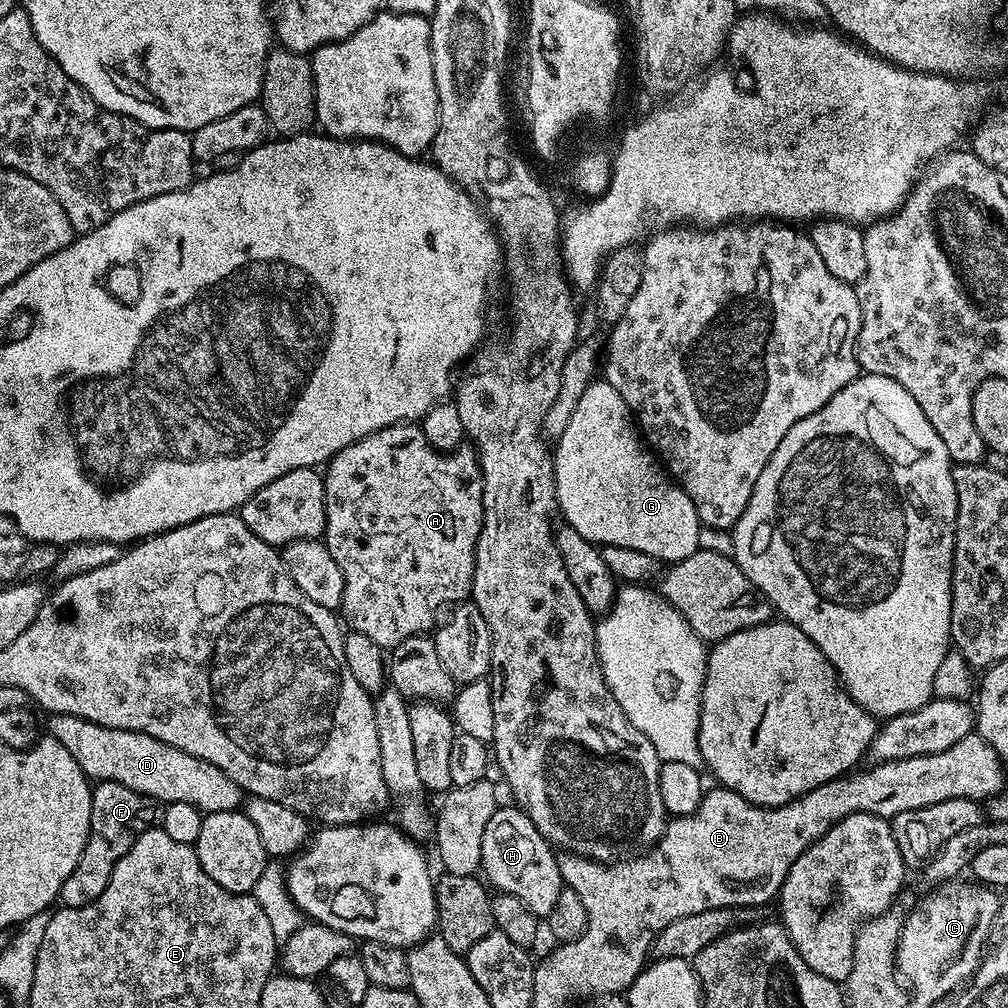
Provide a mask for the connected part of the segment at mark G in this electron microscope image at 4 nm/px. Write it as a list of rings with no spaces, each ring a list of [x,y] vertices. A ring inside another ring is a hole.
[[[597,378],[590,386],[586,386],[586,394],[582,394],[582,399],[579,400],[578,407],[574,409],[574,414],[570,417],[570,423],[566,426],[562,438],[555,441],[554,471],[556,473],[556,502],[559,515],[561,517],[564,515],[563,519],[566,523],[573,527],[582,538],[588,539],[590,543],[597,546],[605,544],[610,546],[630,546],[630,550],[642,550],[642,554],[650,554],[661,562],[685,560],[690,558],[690,554],[694,554],[697,548],[701,547],[700,532],[702,533],[702,525],[696,513],[694,502],[690,502],[686,490],[680,487],[658,463],[657,457],[650,451],[649,445],[645,443],[638,431],[638,424],[634,419],[632,409],[624,401],[622,394],[618,394],[618,390],[614,390],[614,386],[610,386],[607,380]]]

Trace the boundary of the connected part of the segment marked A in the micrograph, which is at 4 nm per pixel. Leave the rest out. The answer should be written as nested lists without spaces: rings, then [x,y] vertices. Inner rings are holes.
[[[408,422],[402,424],[391,424],[389,428],[383,428],[374,434],[370,434],[366,438],[362,438],[358,442],[354,442],[350,446],[346,446],[337,454],[337,456],[333,456],[332,459],[328,461],[326,467],[323,469],[322,475],[324,477],[324,501],[326,502],[326,526],[324,527],[324,535],[322,539],[325,546],[327,546],[330,550],[330,554],[334,557],[334,562],[338,562],[338,570],[342,570],[342,578],[344,579],[344,597],[340,603],[340,608],[342,609],[343,623],[347,625],[351,631],[357,632],[358,634],[366,634],[366,638],[374,638],[374,642],[378,642],[378,646],[380,648],[391,650],[395,648],[397,644],[401,644],[406,638],[431,633],[433,629],[437,627],[438,619],[436,620],[436,615],[439,614],[440,608],[445,607],[444,609],[447,609],[449,606],[455,606],[461,602],[467,601],[469,597],[471,597],[474,566],[476,565],[476,543],[480,537],[482,522],[484,521],[484,506],[482,500],[482,490],[484,487],[482,486],[482,478],[480,477],[480,462],[475,447],[461,446],[457,448],[455,452],[445,454],[443,452],[438,452],[436,449],[429,446],[428,439],[424,437],[419,427],[413,426]]]

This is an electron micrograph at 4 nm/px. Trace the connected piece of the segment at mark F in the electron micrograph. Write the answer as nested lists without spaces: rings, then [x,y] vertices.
[[[116,780],[99,781],[92,789],[88,841],[82,850],[80,864],[74,866],[70,878],[62,882],[59,903],[66,908],[81,908],[98,899],[102,890],[110,886],[110,874],[114,874],[118,858],[125,856],[137,838],[153,828],[161,816],[161,805],[151,796],[130,790],[130,786],[122,786]]]

